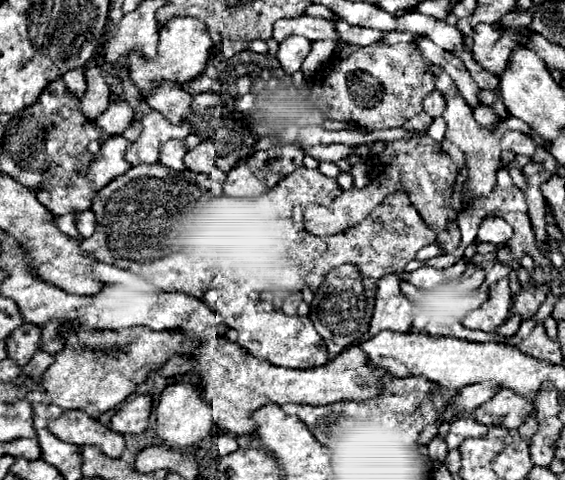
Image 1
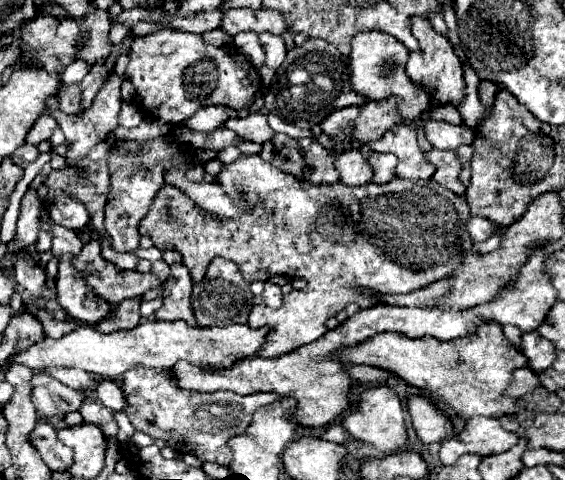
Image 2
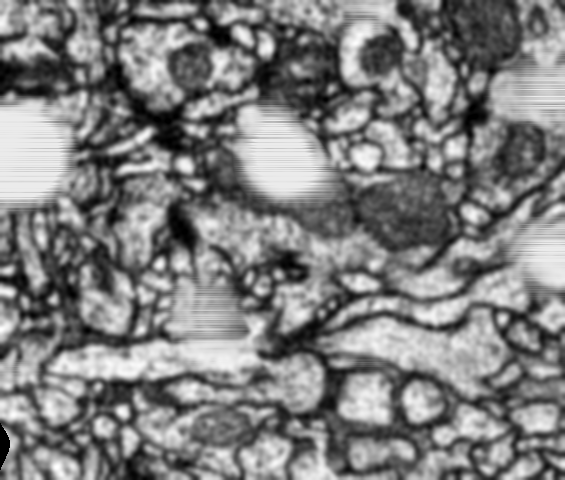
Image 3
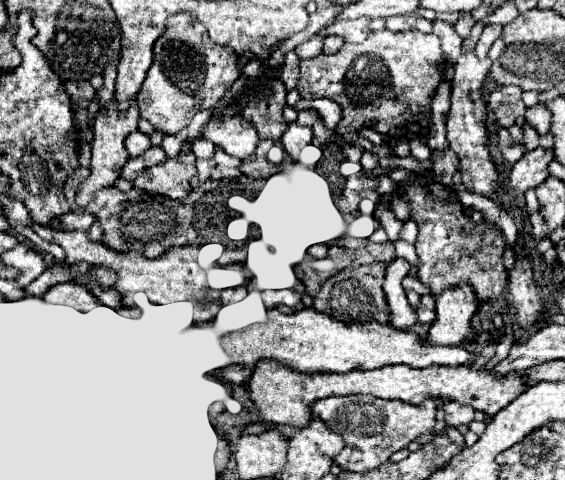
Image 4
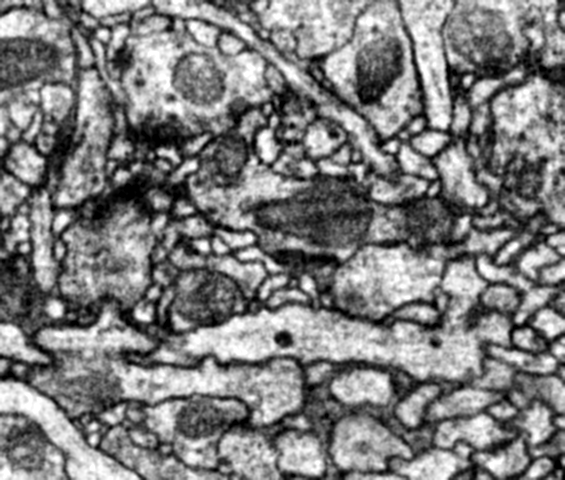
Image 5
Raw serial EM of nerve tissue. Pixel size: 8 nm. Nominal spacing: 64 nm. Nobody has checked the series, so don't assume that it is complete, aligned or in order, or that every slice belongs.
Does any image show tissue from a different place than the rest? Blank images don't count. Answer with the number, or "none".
none

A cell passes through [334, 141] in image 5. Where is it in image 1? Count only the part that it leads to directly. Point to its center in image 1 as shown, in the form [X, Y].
[171, 101]

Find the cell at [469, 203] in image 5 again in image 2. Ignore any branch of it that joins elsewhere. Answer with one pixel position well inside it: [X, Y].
[438, 70]

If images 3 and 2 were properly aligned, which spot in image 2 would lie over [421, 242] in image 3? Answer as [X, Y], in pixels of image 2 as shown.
[429, 254]

